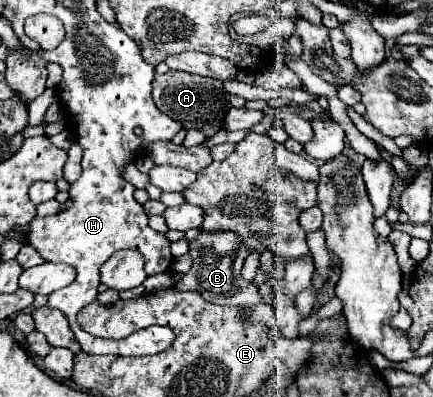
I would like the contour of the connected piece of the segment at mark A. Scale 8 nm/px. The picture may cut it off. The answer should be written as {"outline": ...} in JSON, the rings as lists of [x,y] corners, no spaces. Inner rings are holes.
{"outline":[[[167,71],[153,79],[153,101],[161,113],[175,117],[185,129],[203,131],[207,137],[223,131],[223,121],[229,109],[229,95],[223,87],[209,87],[209,77],[185,73],[185,71]]]}

